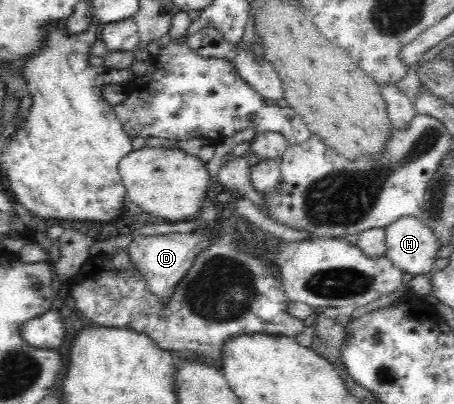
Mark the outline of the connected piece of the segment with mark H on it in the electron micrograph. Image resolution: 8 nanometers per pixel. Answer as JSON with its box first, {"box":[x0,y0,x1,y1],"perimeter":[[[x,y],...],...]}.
{"box":[384,216,438,277],"perimeter":[[[402,216],[384,228],[385,255],[407,277],[433,272],[438,244],[419,216]]]}

